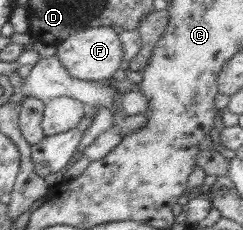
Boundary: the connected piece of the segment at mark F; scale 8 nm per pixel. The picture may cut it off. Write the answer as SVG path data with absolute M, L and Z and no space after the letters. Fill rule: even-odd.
M107 26L72 32L56 44L55 55L72 78L88 81L104 81L113 78L124 59L124 50L119 35Z

